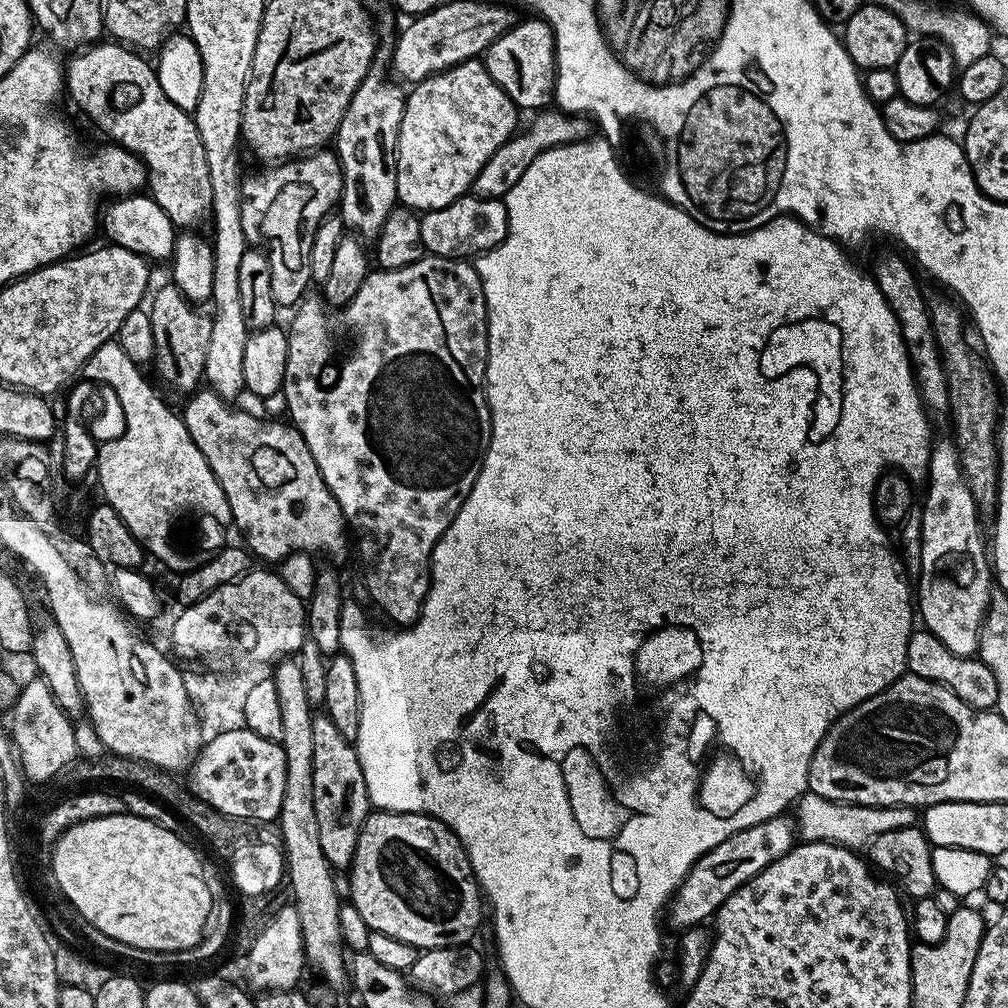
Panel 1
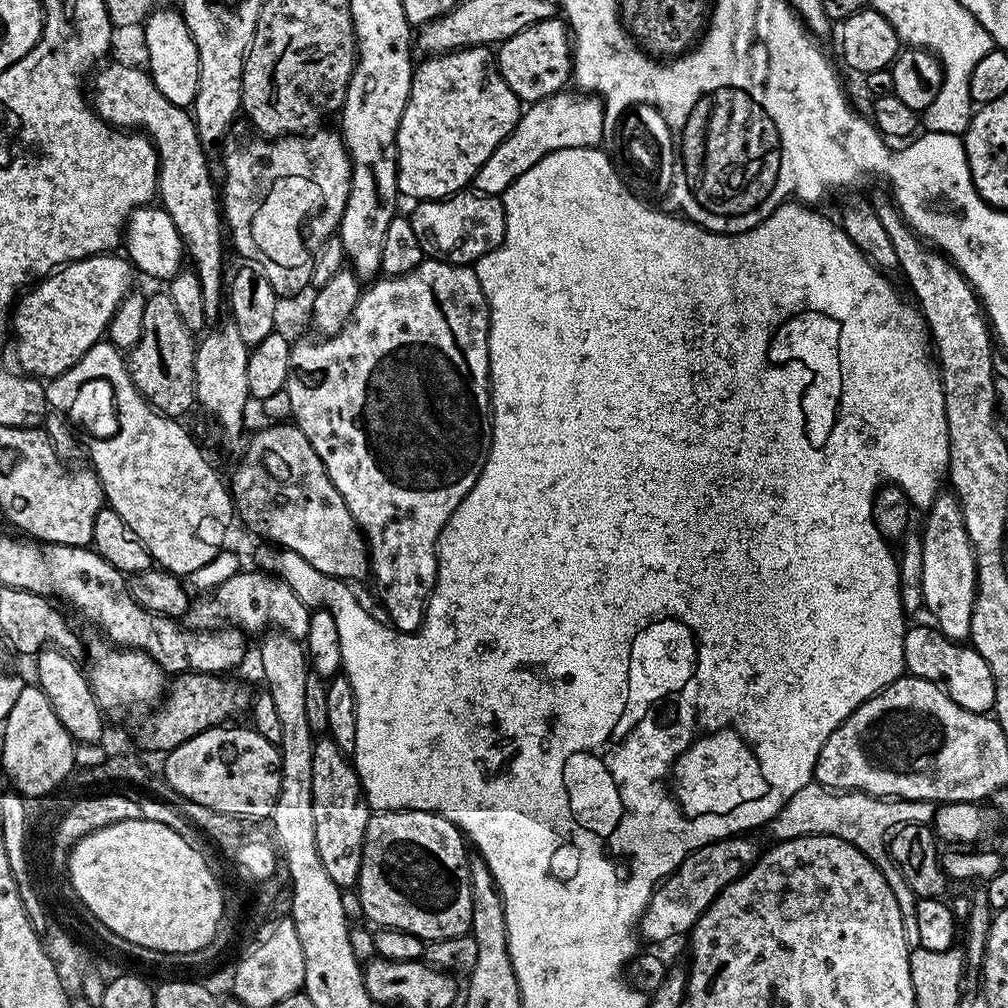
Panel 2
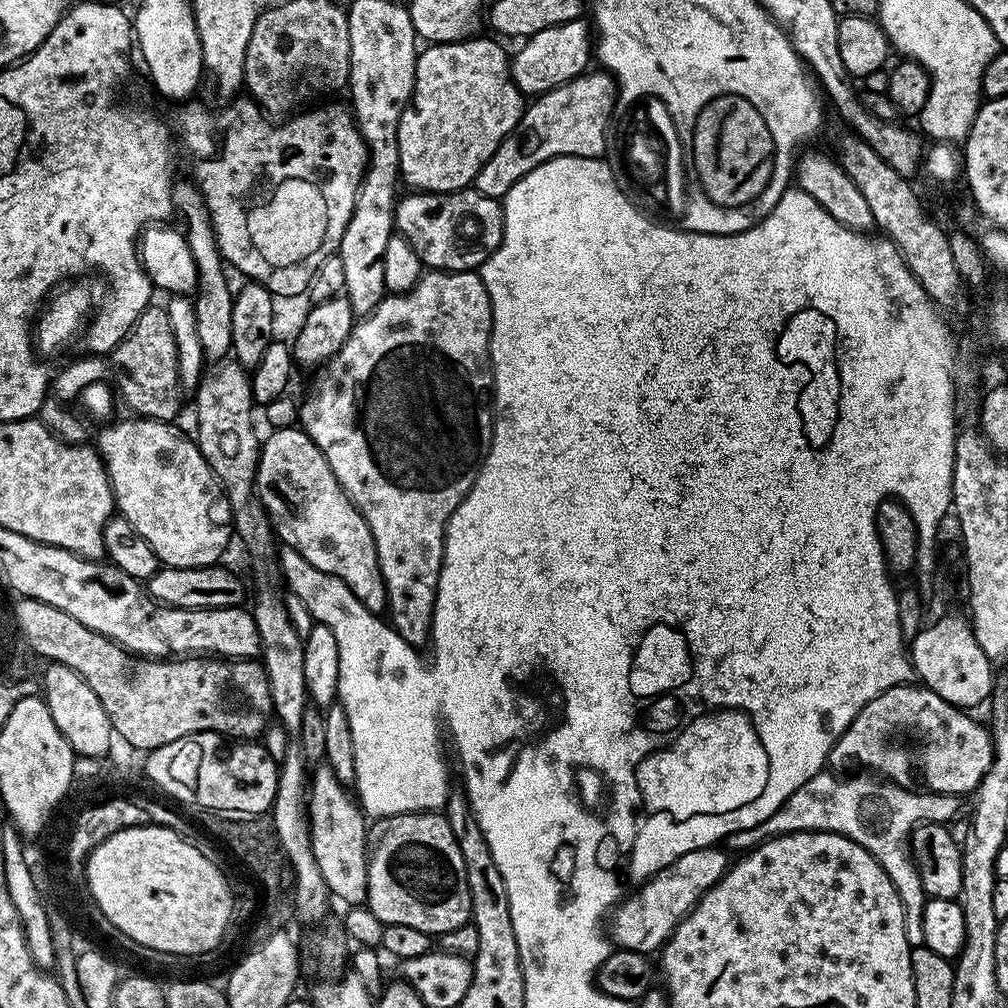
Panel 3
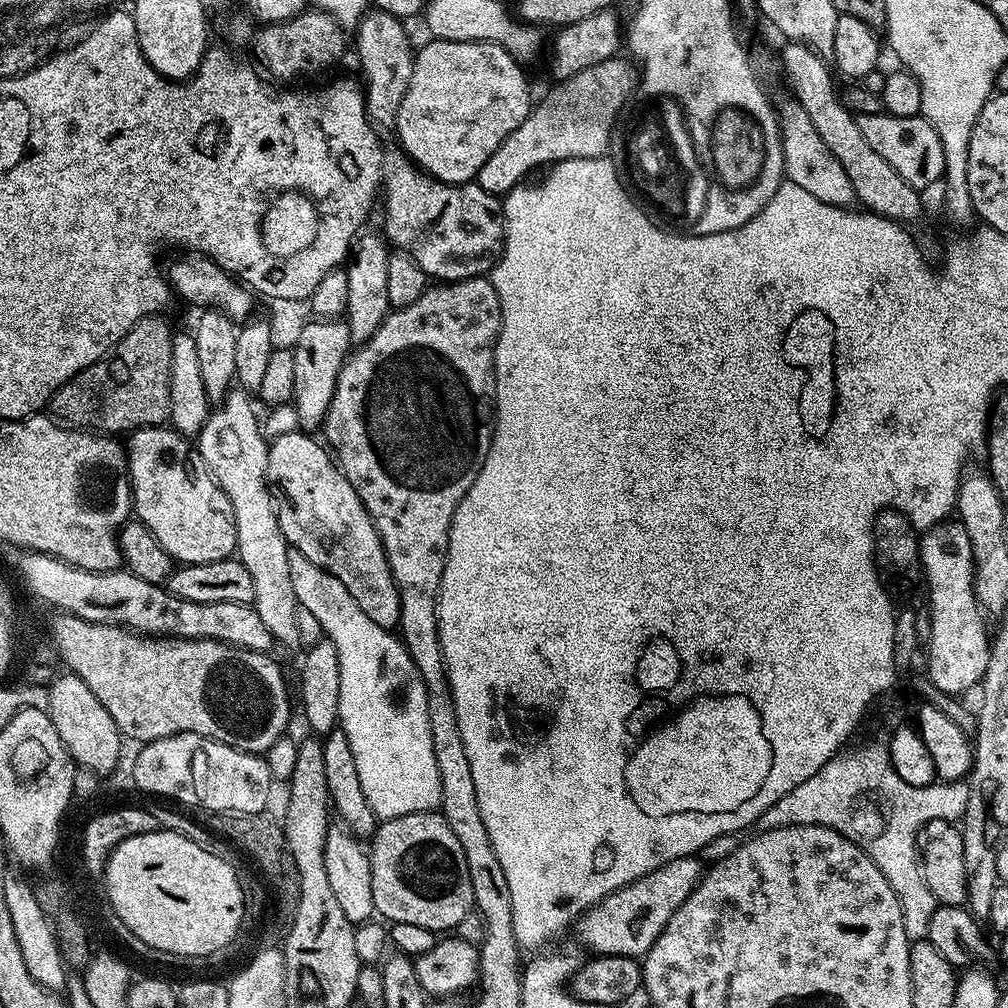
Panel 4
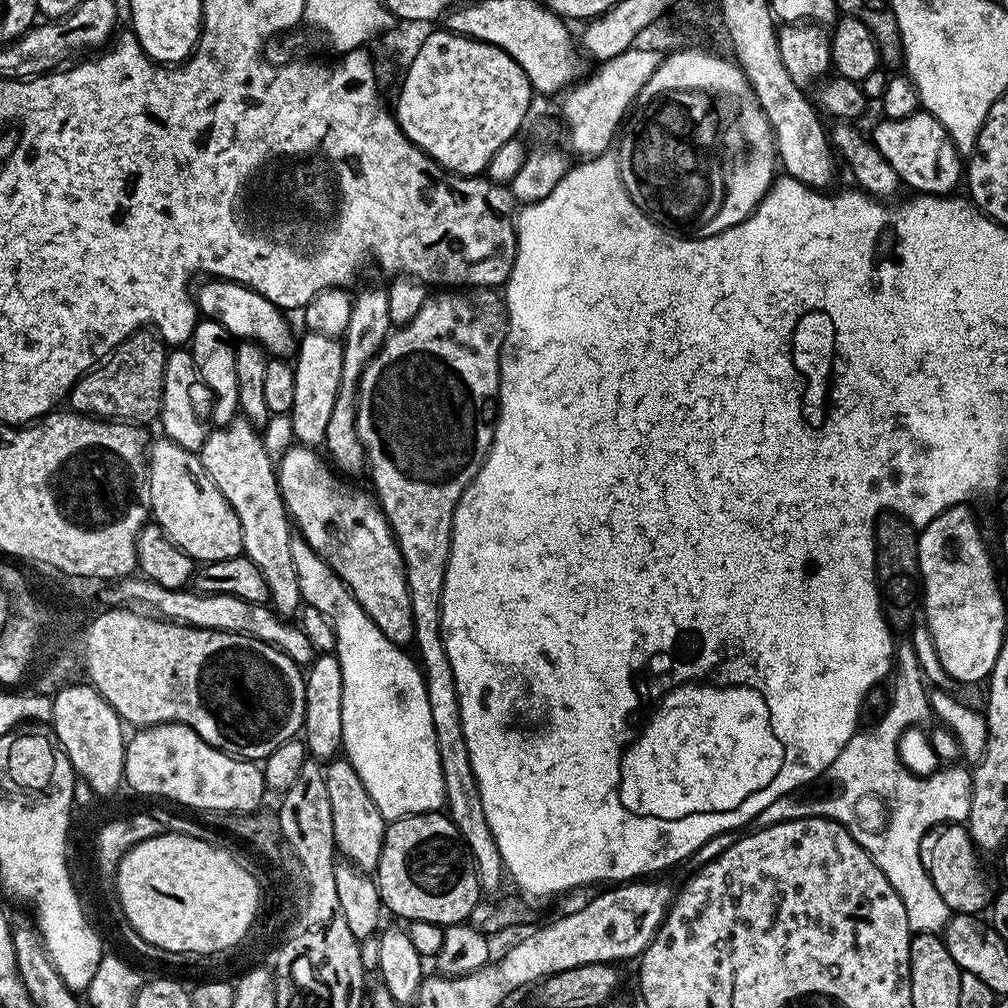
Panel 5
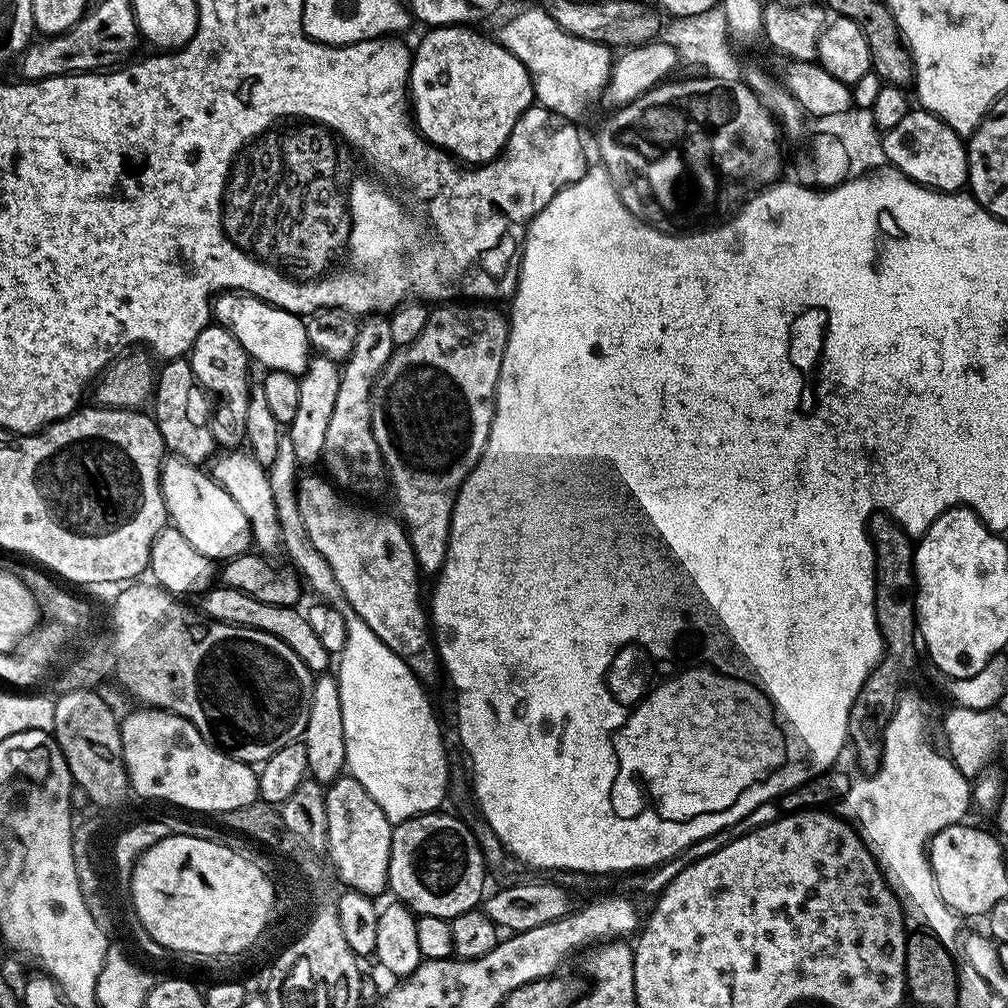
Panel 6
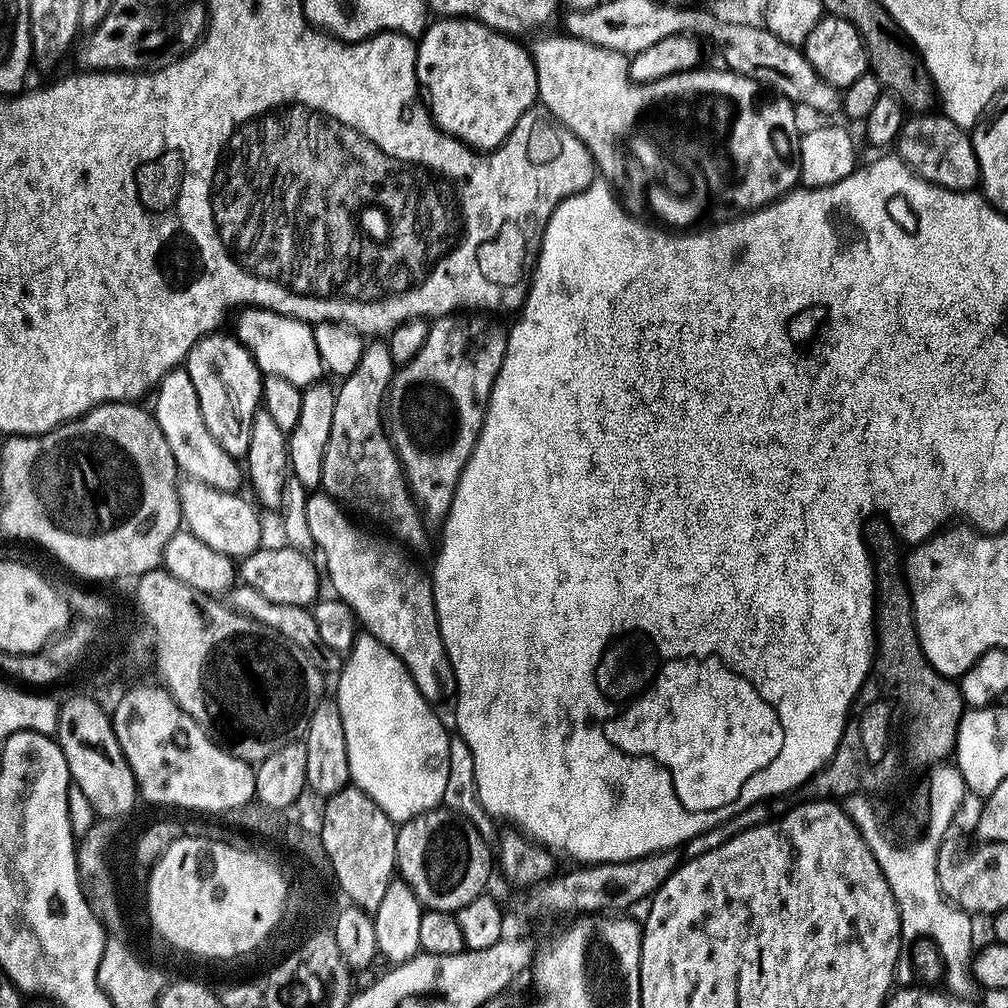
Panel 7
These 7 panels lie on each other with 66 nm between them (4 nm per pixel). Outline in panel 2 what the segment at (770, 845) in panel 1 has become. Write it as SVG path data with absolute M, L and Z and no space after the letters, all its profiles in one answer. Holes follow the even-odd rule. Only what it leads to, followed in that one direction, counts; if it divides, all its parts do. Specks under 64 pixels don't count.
M748 834L727 836L725 840L715 840L712 844L689 852L687 858L652 891L650 902L640 916L639 935L643 939L645 936L652 944L664 944L675 936L687 937L710 902L714 902L714 898L718 898L718 894L722 894L730 882L734 882L756 863L762 848L752 838Z

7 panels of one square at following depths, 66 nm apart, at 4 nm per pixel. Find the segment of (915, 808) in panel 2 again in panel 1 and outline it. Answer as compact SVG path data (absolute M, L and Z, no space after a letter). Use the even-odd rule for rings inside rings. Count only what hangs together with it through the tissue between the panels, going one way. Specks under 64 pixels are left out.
M805 792L794 805L796 831L801 841L813 844L819 840L825 844L842 844L853 850L867 845L878 832L889 832L895 828L906 828L913 823L913 809L908 806L894 808L871 808L861 804L843 804L837 800L827 800L813 792Z

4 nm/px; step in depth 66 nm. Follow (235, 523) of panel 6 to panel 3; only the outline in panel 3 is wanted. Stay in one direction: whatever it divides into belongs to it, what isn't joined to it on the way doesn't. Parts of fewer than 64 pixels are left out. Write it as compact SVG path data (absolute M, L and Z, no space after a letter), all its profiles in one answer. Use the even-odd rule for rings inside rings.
M129 418L121 424L116 424L113 428L108 428L100 436L100 444L98 443L98 451L108 469L108 483L110 485L111 495L116 495L114 499L115 507L118 509L119 515L126 518L126 522L130 522L130 526L142 538L146 538L146 542L150 542L150 550L154 550L154 554L160 559L161 565L170 568L211 568L217 563L216 560L228 548L228 539L233 539L234 525L232 523L232 507L228 501L228 495L221 488L219 480L213 474L211 466L206 462L206 458L200 452L200 445L196 443L191 435L188 436L182 429L176 428L175 423L164 423L158 420L147 420L141 418Z

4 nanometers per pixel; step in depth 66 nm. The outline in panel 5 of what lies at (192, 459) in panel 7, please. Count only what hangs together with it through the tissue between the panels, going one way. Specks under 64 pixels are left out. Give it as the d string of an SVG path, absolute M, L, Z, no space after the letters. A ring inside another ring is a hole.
M184 346L173 347L166 358L161 410L158 415L158 423L160 422L164 427L163 435L186 450L199 453L200 447L203 446L204 439L207 438L210 431L211 414L210 393L204 387L191 351Z

